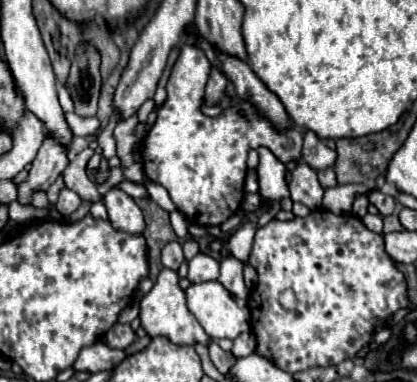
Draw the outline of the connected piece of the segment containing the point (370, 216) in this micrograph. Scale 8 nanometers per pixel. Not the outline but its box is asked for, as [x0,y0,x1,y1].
[363,213,383,233]

